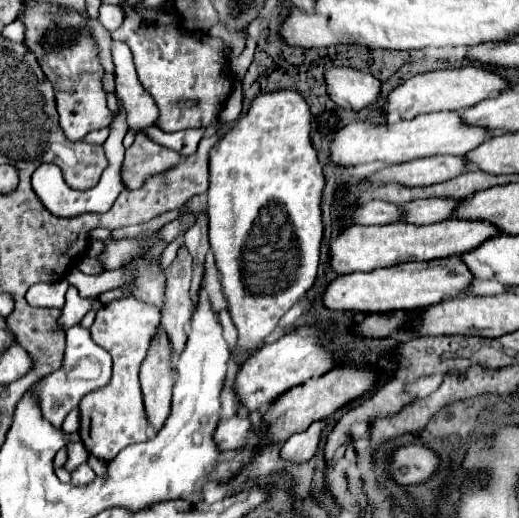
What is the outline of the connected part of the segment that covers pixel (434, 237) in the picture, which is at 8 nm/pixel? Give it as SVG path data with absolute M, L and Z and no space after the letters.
M445 219L433 225L407 225L407 223L389 223L389 225L351 225L339 233L329 243L329 265L337 275L355 273L355 271L373 271L377 267L391 267L405 261L431 261L467 253L475 249L485 239L499 235L499 231L485 221L459 221Z

